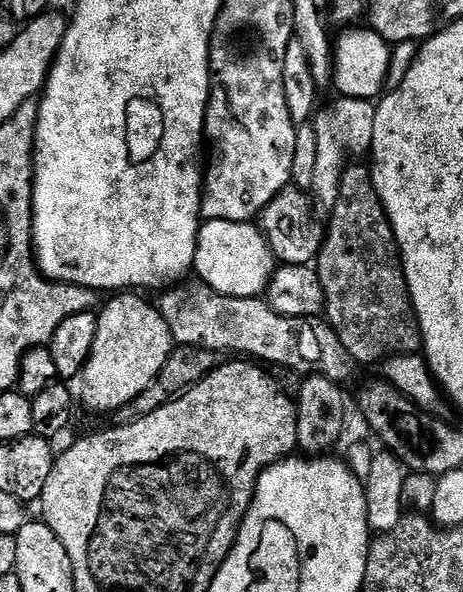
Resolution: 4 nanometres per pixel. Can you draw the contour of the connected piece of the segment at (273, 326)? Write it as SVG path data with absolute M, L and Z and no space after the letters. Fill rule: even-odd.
M199 280L181 281L179 284L165 289L159 295L158 309L172 333L176 346L201 346L207 350L227 352L233 350L233 355L247 356L261 363L273 362L276 366L285 366L288 370L297 370L300 376L323 374L330 381L346 384L352 378L354 363L352 358L342 348L338 336L323 317L319 318L287 318L269 308L263 297L235 298L214 292L205 282Z

